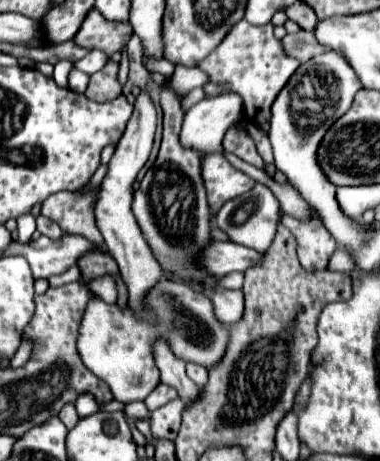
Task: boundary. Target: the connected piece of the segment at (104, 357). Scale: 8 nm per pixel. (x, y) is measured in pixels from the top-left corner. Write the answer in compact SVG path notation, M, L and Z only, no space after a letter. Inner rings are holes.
M93 297L83 315L77 349L85 365L109 385L113 399L127 405L145 399L159 383L159 373L149 353L149 341L153 341L153 329L141 325L129 309L117 309L117 305L107 305L99 297Z

